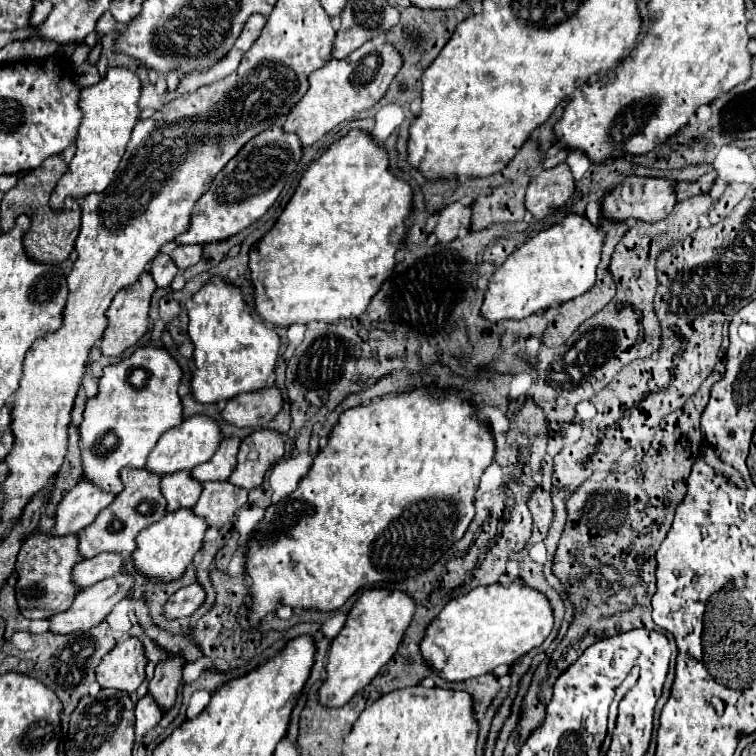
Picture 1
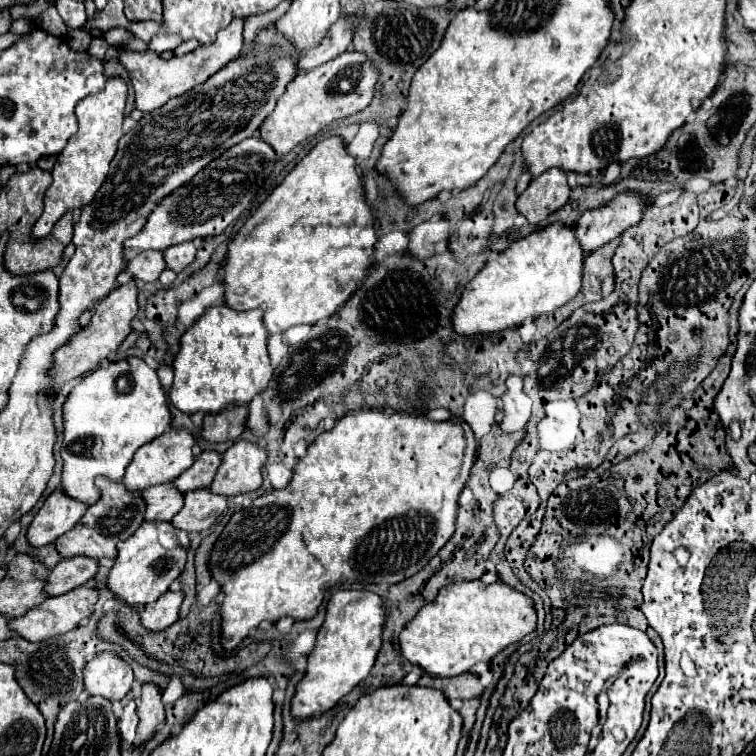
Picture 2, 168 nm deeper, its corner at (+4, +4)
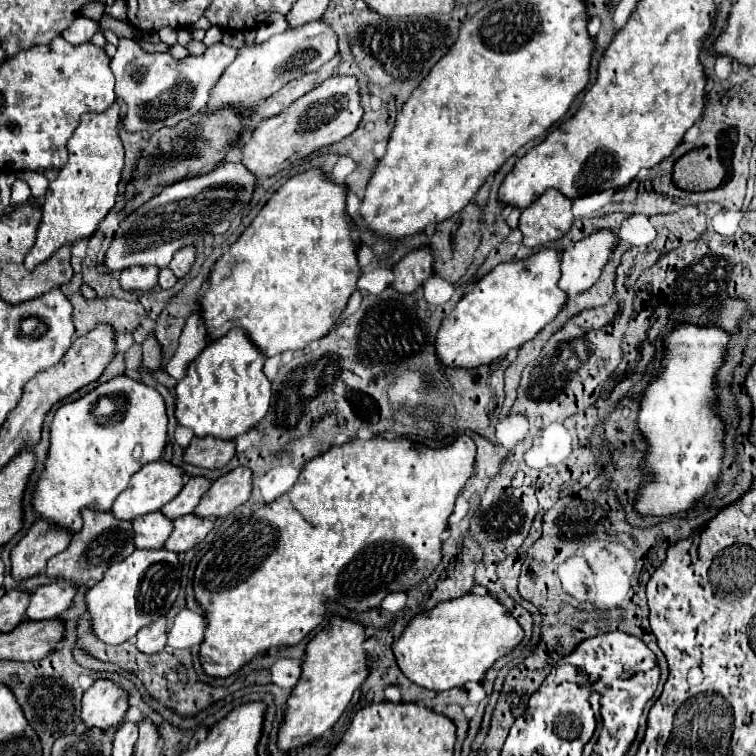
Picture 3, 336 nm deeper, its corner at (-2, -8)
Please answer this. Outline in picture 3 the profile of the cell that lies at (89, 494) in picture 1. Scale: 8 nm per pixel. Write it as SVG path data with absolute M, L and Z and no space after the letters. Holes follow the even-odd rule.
M36 520L26 536L12 548L10 562L12 562L12 578L16 582L32 578L40 572L44 572L44 564L60 554L72 540L72 534L68 532L56 532L48 522Z

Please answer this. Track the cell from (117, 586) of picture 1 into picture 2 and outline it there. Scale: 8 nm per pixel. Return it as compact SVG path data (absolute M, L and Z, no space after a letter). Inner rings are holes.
M88 582L88 584L78 586L66 594L54 596L52 600L46 600L46 604L32 608L30 612L26 612L26 616L14 618L10 622L10 628L30 642L42 642L50 636L60 636L60 634L66 634L66 632L78 628L84 620L88 620L92 616L96 602L98 602L98 588L94 586L94 582Z

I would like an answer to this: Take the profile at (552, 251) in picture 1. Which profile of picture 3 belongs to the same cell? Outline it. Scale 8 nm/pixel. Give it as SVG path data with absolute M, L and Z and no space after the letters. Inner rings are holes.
M542 248L540 252L518 260L498 264L482 276L442 320L436 334L436 358L442 366L476 368L532 340L548 322L556 318L566 304L566 292L558 288L560 252Z

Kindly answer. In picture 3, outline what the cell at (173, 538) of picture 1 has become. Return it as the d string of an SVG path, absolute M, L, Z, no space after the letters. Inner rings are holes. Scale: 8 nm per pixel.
M164 548L152 552L134 550L122 562L112 564L104 578L86 592L86 608L92 634L104 644L122 644L136 632L162 618L174 604L180 590L180 558Z

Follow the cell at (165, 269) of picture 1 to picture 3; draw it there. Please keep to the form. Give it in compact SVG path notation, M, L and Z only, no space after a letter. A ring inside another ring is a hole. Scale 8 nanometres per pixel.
M132 266L120 272L120 286L124 290L152 290L158 284L156 266Z

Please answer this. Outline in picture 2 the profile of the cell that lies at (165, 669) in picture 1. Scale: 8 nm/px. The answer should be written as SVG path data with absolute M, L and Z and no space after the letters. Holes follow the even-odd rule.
M146 682L142 686L140 698L136 698L136 706L138 706L138 716L140 716L140 726L138 726L138 736L134 740L134 746L140 746L146 740L150 740L156 728L164 722L162 690L156 684Z

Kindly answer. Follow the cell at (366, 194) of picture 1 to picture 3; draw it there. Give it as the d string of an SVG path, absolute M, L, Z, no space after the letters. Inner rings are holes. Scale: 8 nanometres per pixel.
M308 170L304 174L296 174L292 176L288 182L284 182L274 194L272 198L264 204L264 208L256 214L256 218L252 220L252 224L240 234L240 238L228 248L228 252L224 252L216 264L212 266L210 274L208 274L208 290L200 296L200 316L202 322L206 326L206 336L208 340L218 340L222 338L230 328L242 328L244 332L248 332L250 342L264 352L264 356L276 356L282 354L284 350L300 350L306 348L312 340L320 340L328 334L328 328L334 324L334 320L340 316L342 308L346 306L348 298L352 296L352 292L356 292L356 280L358 280L358 260L356 260L356 244L350 238L350 226L346 222L346 186L342 184L334 184L332 180L326 178L324 172L320 170Z

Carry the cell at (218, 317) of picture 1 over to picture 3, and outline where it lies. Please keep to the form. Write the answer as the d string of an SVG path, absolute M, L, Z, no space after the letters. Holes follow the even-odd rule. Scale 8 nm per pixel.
M240 328L230 330L226 336L220 340L210 342L202 354L190 362L188 372L184 380L176 384L176 420L180 426L186 426L194 432L194 436L204 438L204 436L214 436L220 440L236 440L238 436L246 434L250 428L254 428L264 414L268 412L270 406L270 380L264 376L262 366L264 366L264 356L258 352L258 348L248 340L246 332L240 332Z

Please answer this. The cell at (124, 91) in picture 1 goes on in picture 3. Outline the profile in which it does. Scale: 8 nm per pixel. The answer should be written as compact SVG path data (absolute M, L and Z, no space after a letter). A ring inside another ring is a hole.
M114 104L108 112L84 116L80 128L68 140L68 162L60 170L58 178L48 184L42 200L42 218L36 232L36 242L30 248L24 266L32 270L40 262L48 260L64 244L74 244L80 238L90 238L98 224L116 204L118 182L124 166L124 148L118 138L120 106Z

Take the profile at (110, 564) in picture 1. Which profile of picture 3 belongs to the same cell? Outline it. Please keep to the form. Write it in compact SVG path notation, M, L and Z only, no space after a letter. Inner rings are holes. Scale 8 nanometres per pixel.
M58 580L54 584L46 584L36 588L30 594L30 604L26 610L28 620L50 620L60 612L68 610L76 588L68 580Z

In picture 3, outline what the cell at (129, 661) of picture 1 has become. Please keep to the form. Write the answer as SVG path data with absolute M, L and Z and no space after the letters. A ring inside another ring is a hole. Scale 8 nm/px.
M110 680L94 682L82 698L82 724L86 728L108 730L124 720L128 710L128 694Z

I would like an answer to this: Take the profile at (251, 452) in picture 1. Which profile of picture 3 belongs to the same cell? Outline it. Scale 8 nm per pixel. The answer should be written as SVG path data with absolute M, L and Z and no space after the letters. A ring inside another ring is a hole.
M244 466L220 476L210 484L194 510L198 518L222 518L242 506L252 492L252 472Z

